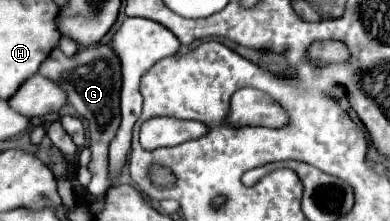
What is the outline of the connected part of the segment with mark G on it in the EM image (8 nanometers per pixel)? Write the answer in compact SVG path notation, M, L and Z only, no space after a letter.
M96 43L92 47L80 47L76 55L66 57L58 47L50 53L50 57L42 63L40 75L56 81L66 93L68 103L76 109L80 117L88 121L90 135L92 135L92 161L88 165L92 173L92 181L88 185L88 193L92 195L106 195L110 181L108 181L108 145L114 139L118 125L120 125L120 89L122 89L122 69L120 59L112 51L110 43Z

